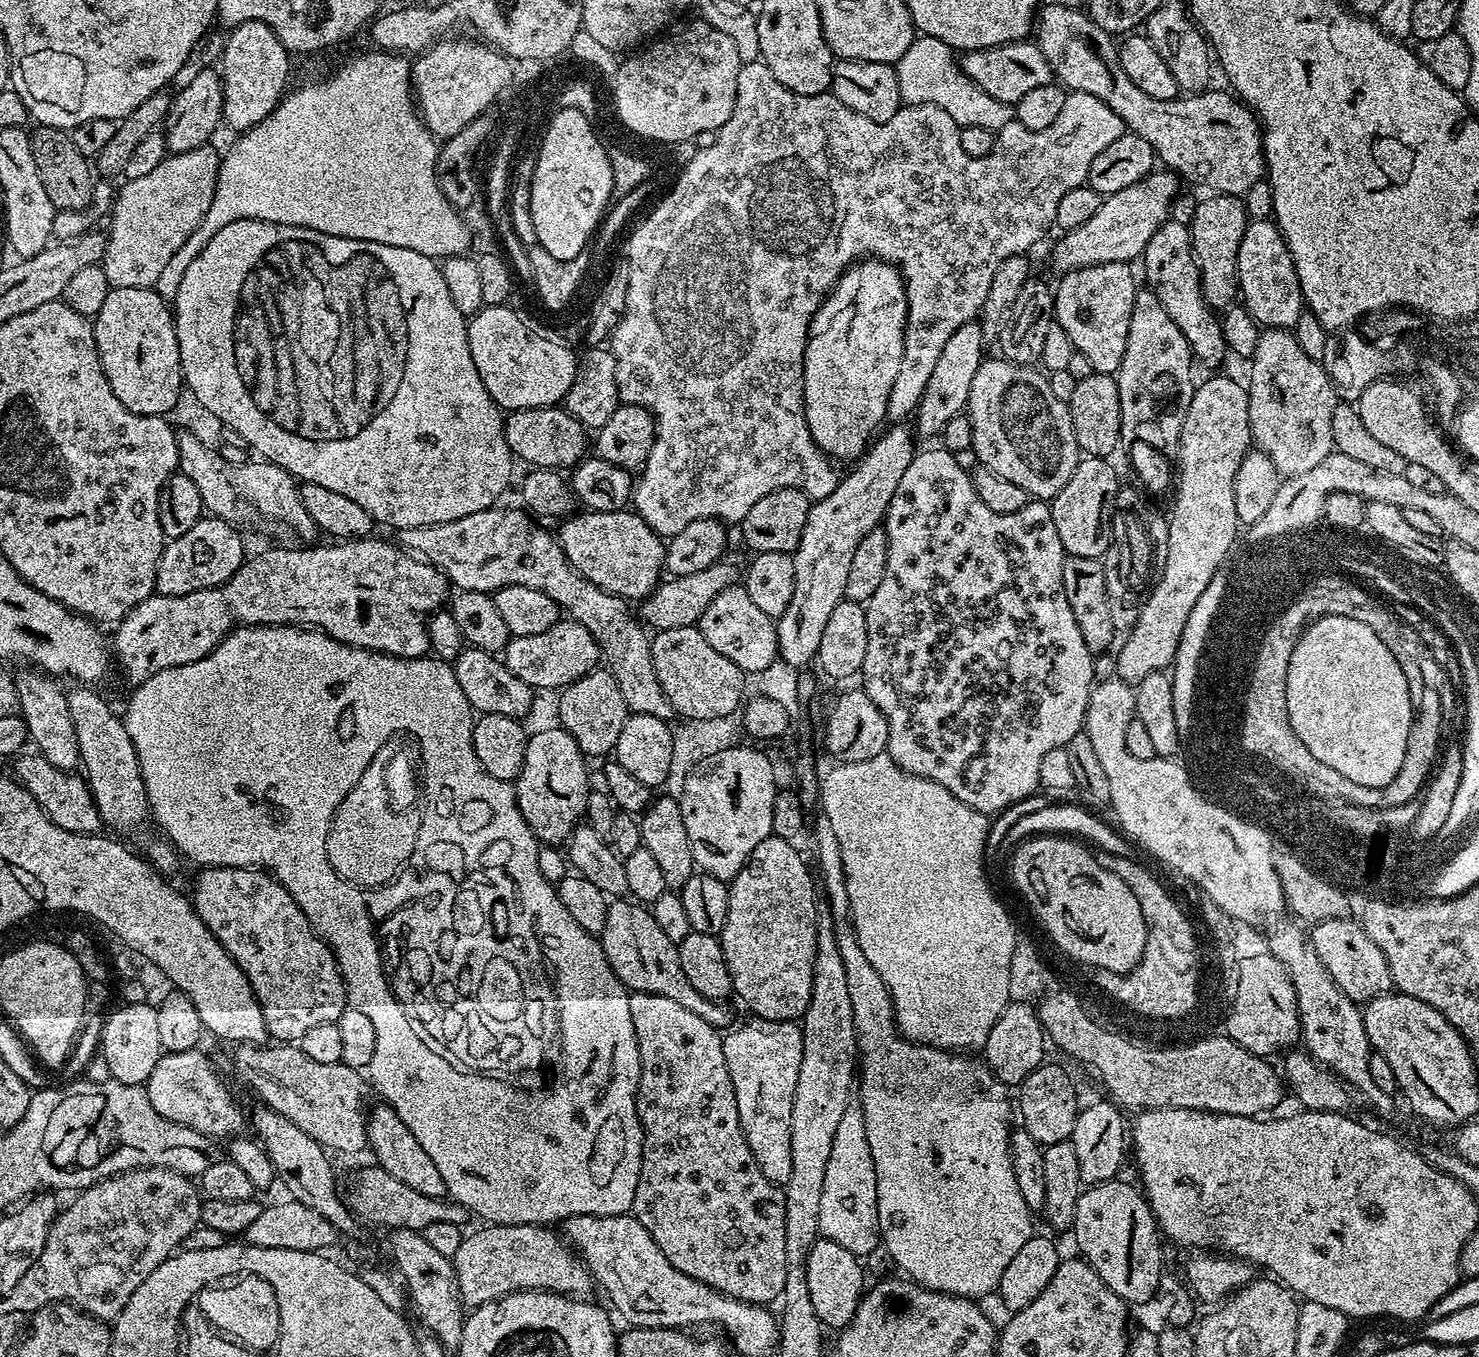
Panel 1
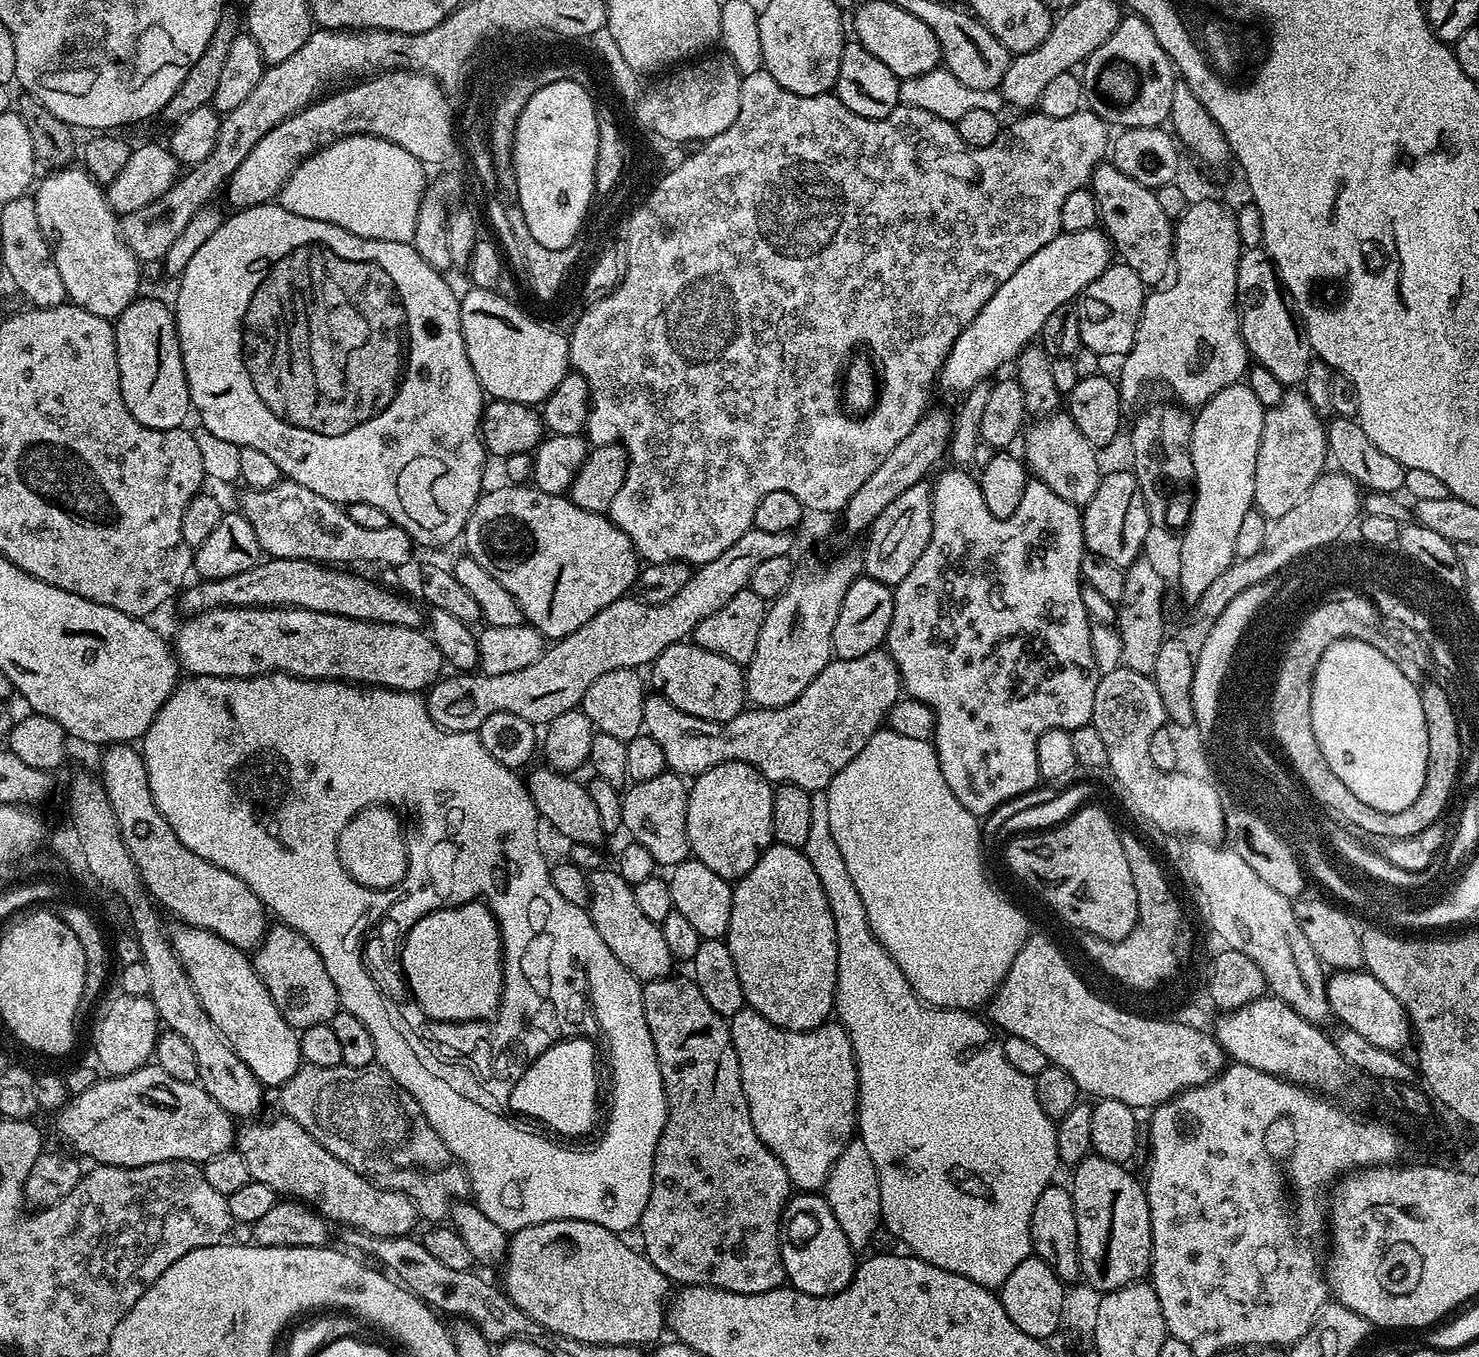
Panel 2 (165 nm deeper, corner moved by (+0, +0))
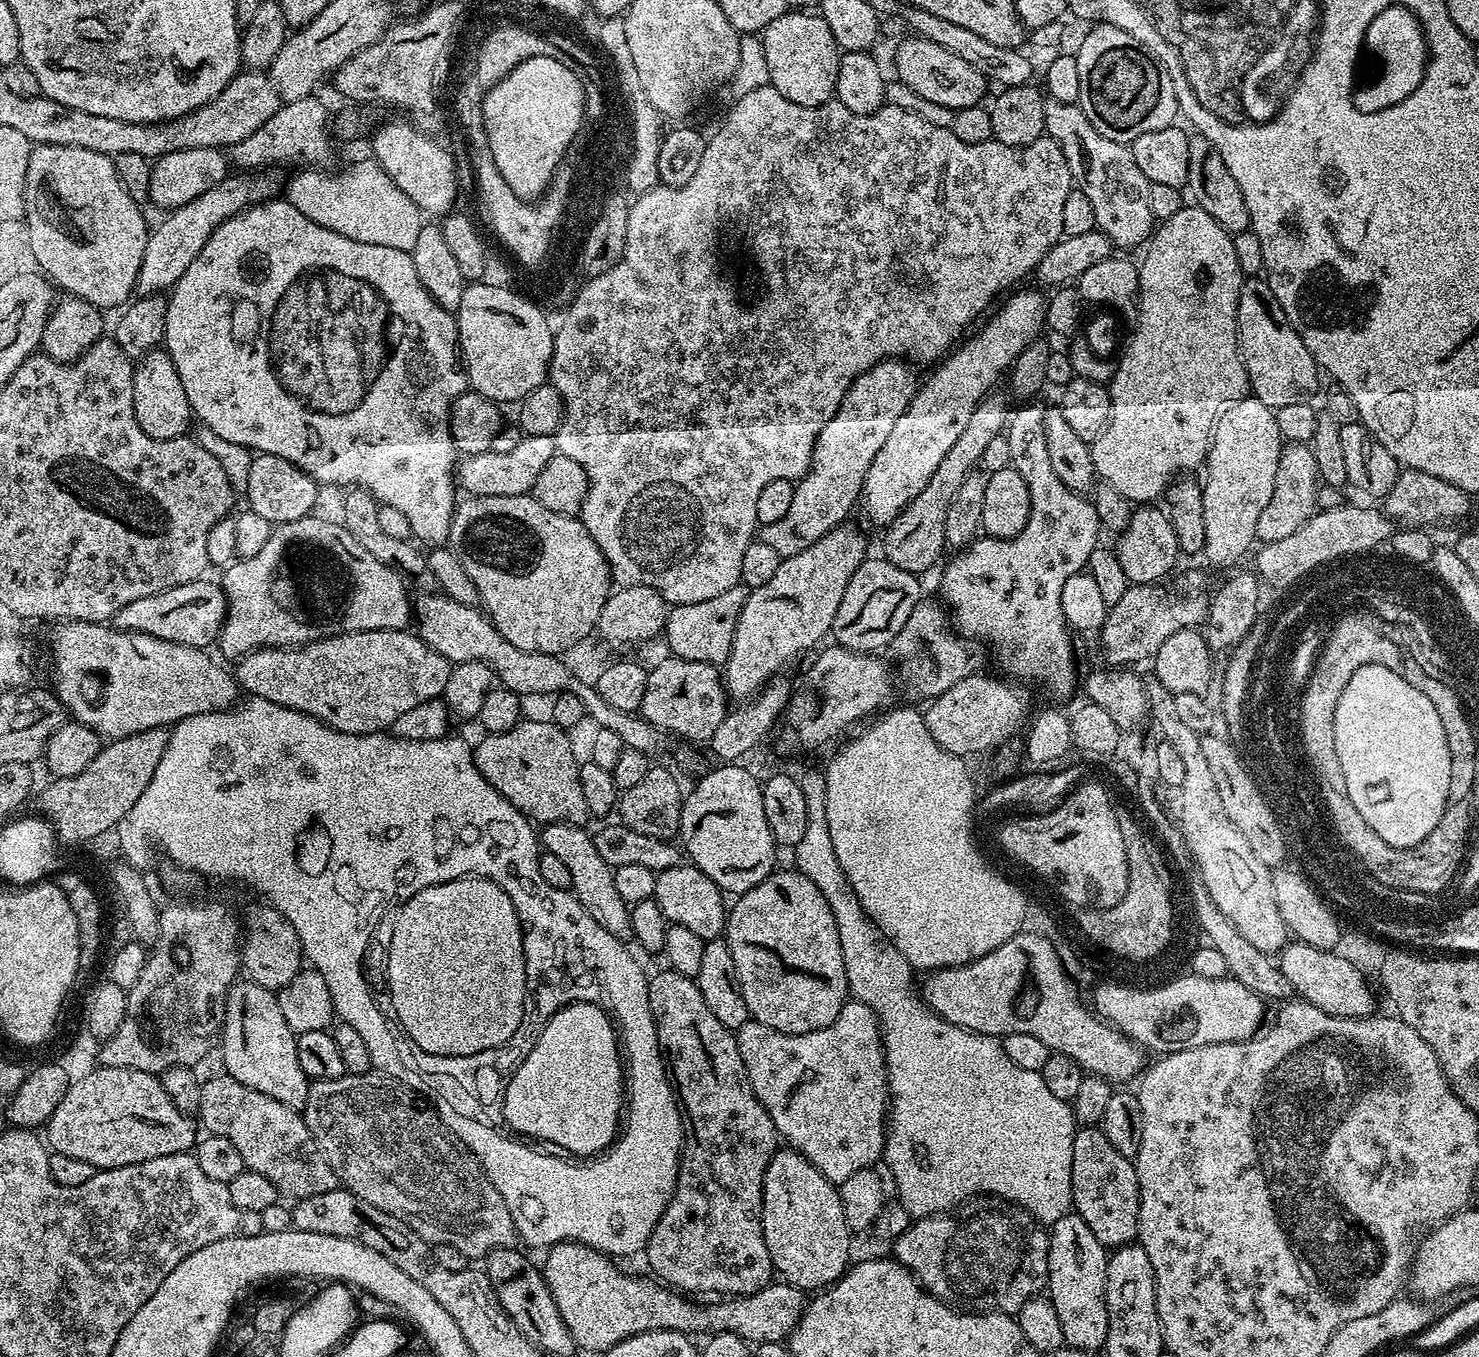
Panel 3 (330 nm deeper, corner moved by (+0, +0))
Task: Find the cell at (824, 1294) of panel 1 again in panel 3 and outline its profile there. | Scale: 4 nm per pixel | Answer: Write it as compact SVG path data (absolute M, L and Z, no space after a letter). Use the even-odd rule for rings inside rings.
M777 1150L770 1158L770 1166L766 1166L764 1237L779 1279L795 1288L823 1290L835 1284L850 1267L848 1255L854 1236L842 1214L840 1189L802 1154Z

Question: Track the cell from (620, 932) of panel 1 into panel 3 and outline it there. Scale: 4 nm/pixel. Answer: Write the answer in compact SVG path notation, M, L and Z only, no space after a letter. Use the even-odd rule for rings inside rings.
M546 824L539 829L538 839L543 851L550 854L558 854L572 875L571 891L581 906L602 926L602 930L610 930L610 934L621 938L628 938L633 935L632 913L629 905L618 898L618 890L614 886L614 874L612 867L608 865L598 854L597 847L593 840L593 833L587 827L579 824Z

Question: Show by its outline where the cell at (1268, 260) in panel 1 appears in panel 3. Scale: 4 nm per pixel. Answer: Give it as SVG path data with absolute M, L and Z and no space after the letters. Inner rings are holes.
M1248 278L1240 287L1236 311L1236 337L1240 339L1240 357L1243 358L1248 371L1248 387L1255 399L1275 410L1282 406L1302 404L1312 398L1308 396L1315 394L1316 383L1319 382L1321 376L1317 362L1310 354L1310 350L1306 350L1306 342L1302 342L1294 326L1286 318L1282 306L1274 298L1274 290L1270 290L1267 279Z

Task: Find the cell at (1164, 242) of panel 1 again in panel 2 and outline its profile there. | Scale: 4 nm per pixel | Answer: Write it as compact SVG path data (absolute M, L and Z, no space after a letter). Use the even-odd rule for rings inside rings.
M1101 162L1092 172L1090 187L1094 198L1100 207L1099 223L1103 231L1108 233L1109 240L1115 255L1146 286L1156 286L1161 283L1164 275L1169 275L1173 267L1172 259L1172 234L1174 231L1173 221L1158 206L1158 198L1155 191L1142 182L1134 182L1134 178L1126 178L1110 162Z

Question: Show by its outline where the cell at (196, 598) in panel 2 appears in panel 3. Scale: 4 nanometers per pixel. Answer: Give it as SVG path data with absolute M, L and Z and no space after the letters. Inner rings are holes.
M208 579L186 582L182 586L150 594L150 598L138 598L135 602L129 602L127 606L122 606L122 610L118 610L114 618L115 627L121 632L150 634L154 638L162 638L162 642L178 642L182 646L211 649L219 641L220 627L228 613L228 599L223 587L217 581L215 584Z

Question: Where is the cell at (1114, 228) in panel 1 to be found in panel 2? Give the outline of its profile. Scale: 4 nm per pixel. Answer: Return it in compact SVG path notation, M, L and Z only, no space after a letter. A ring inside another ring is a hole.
M1099 227L1081 232L1061 231L1059 236L1046 242L1038 254L1030 254L1030 258L1026 258L1026 262L1022 262L1022 266L994 290L990 302L978 310L974 322L958 334L940 369L939 387L963 394L980 380L993 377L1003 364L1011 365L1021 350L1039 337L1050 313L1058 310L1058 306L1073 303L1081 290L1101 276L1113 260L1112 241Z

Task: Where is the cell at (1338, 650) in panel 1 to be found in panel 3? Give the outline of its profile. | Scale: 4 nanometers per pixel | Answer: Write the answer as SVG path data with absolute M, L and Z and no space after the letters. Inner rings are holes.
M1377 664L1362 666L1358 670L1354 670L1354 674L1348 678L1346 686L1338 698L1338 706L1334 710L1334 746L1338 754L1338 762L1342 762L1342 775L1346 782L1346 790L1349 792L1350 802L1354 802L1354 810L1358 810L1358 814L1362 814L1367 828L1374 834L1378 834L1378 838L1382 838L1382 842L1390 842L1390 846L1395 848L1413 848L1424 841L1426 834L1430 834L1430 830L1434 830L1434 826L1440 824L1440 820L1444 817L1450 804L1448 799L1450 794L1450 746L1446 746L1446 730L1442 730L1442 722L1438 719L1430 698L1426 698L1426 694L1422 694L1422 690L1414 690L1414 686L1410 686L1410 682L1406 682L1406 678L1402 678L1397 672L1386 666Z

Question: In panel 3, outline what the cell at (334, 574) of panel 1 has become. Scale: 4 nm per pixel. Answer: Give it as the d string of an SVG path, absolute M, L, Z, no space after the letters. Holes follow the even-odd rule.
M362 630L327 636L295 648L256 648L239 657L235 664L236 683L243 691L244 688L248 691L249 697L305 712L346 734L391 729L392 723L413 706L443 697L453 669L445 656L435 652L412 630Z

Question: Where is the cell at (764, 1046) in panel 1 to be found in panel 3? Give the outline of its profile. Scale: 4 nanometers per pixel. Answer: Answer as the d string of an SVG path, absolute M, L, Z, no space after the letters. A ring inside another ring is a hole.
M849 999L842 1006L842 1010L838 1010L838 1018L834 1018L834 1022L830 1022L830 1026L822 1026L822 1030L814 1030L810 1034L786 1034L782 1030L774 1030L774 1026L762 1026L762 1022L749 1018L741 1028L735 1029L734 1035L738 1042L738 1050L742 1054L742 1062L746 1066L746 1074L750 1078L750 1086L754 1090L758 1102L762 1102L766 1114L770 1114L776 1127L777 1137L783 1143L785 1140L788 1143L785 1145L791 1151L802 1154L802 1158L809 1160L831 1184L839 1186L842 1182L846 1182L846 1178L850 1178L850 1174L858 1174L858 1170L873 1167L877 1163L875 1160L879 1161L883 1157L886 1121L890 1107L888 1071L884 1065L884 1042L880 1034L880 1023L876 1012L870 1010L870 1006Z

